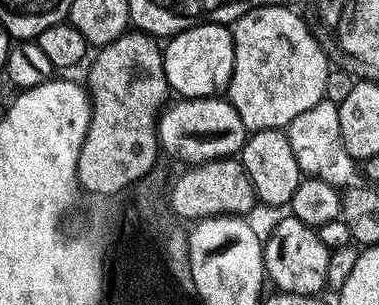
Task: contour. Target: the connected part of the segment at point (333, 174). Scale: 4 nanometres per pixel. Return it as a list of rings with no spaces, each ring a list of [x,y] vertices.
[[[324,98],[310,110],[305,110],[293,118],[285,131],[289,144],[297,159],[300,173],[316,180],[329,182],[340,190],[349,187],[359,187],[363,184],[362,173],[358,170],[357,162],[347,154],[341,138],[339,124],[339,107],[333,101]]]

